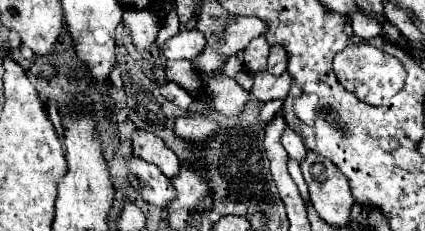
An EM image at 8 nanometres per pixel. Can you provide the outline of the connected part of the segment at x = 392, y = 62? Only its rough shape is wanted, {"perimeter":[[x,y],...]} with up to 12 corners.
{"perimeter":[[363,42],[333,60],[339,84],[369,106],[405,84],[395,56]]}

